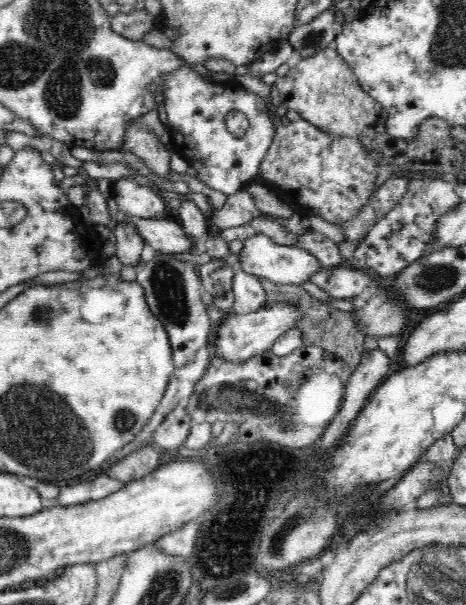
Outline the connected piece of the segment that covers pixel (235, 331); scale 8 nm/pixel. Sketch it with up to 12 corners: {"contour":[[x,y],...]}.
{"contour":[[285,302],[224,318],[212,355],[231,363],[270,350],[298,327],[302,312]]}

